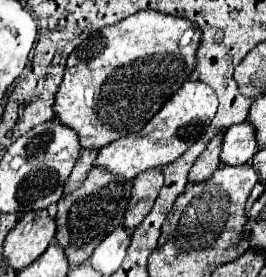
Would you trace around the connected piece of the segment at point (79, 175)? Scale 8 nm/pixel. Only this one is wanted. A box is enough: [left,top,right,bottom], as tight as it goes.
[63,150,97,194]

